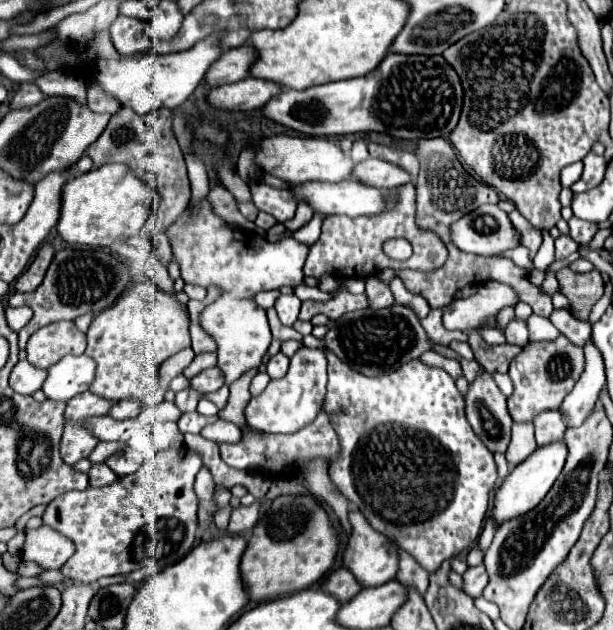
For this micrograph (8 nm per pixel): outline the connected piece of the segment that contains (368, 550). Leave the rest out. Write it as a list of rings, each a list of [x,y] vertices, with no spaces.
[[[357,509],[349,511],[349,523],[351,523],[353,531],[351,531],[345,555],[343,555],[345,567],[351,573],[355,573],[355,577],[359,579],[359,583],[363,583],[363,587],[377,587],[377,585],[383,585],[383,583],[395,579],[395,575],[399,571],[399,547],[393,541],[389,541],[385,535],[375,531],[367,523],[363,513]]]

